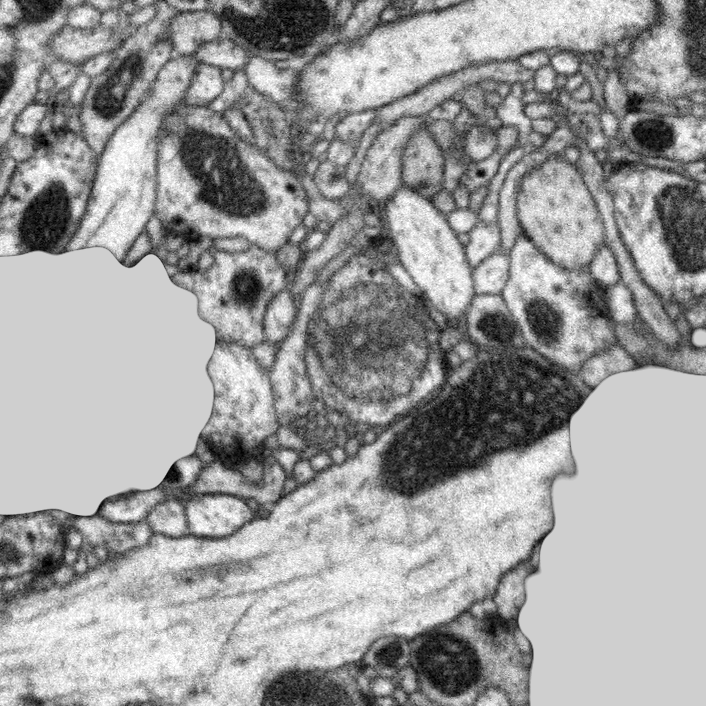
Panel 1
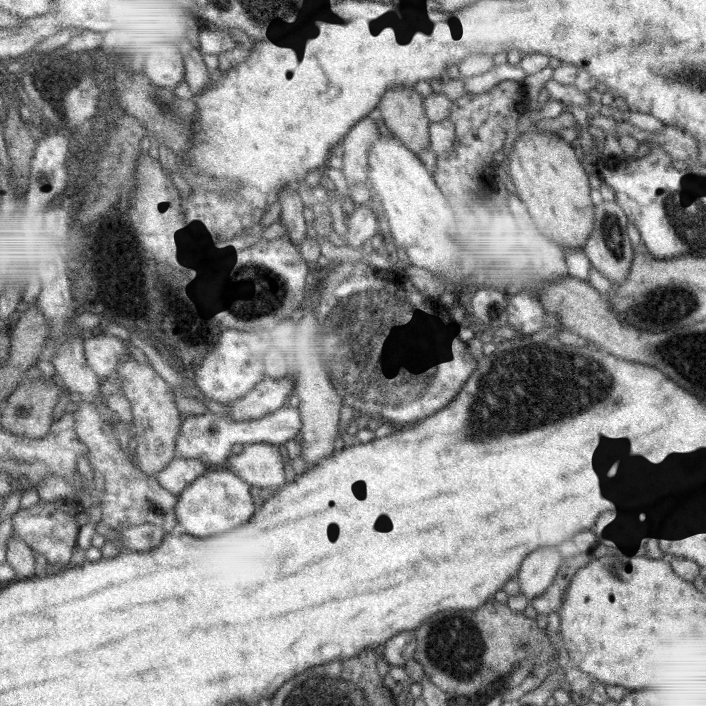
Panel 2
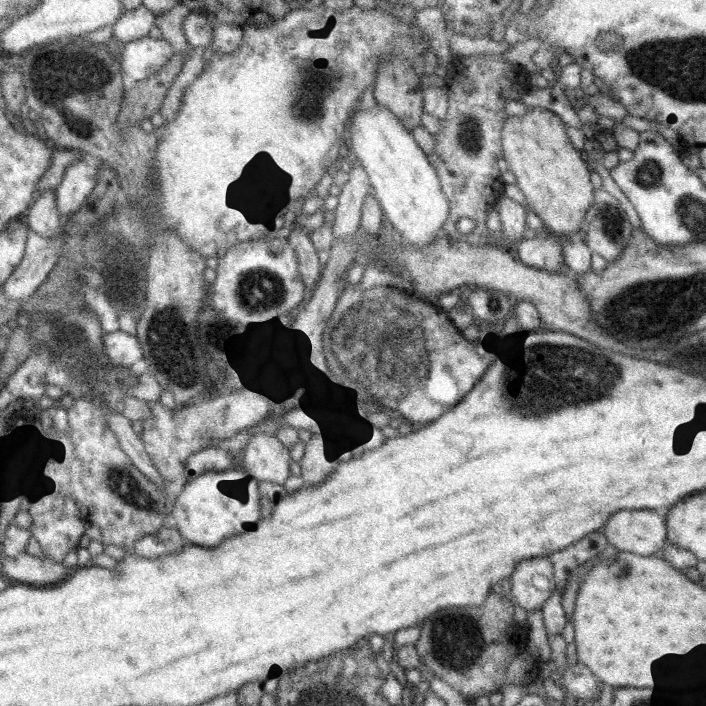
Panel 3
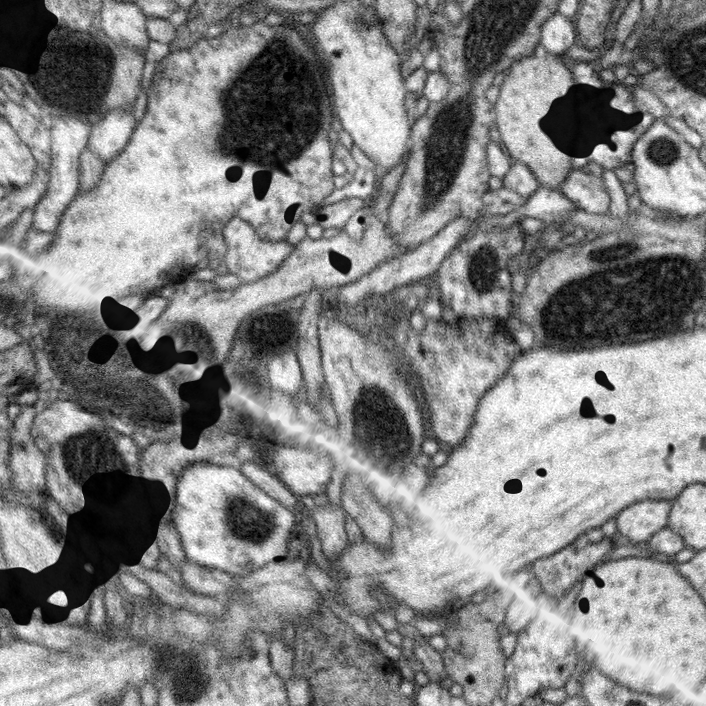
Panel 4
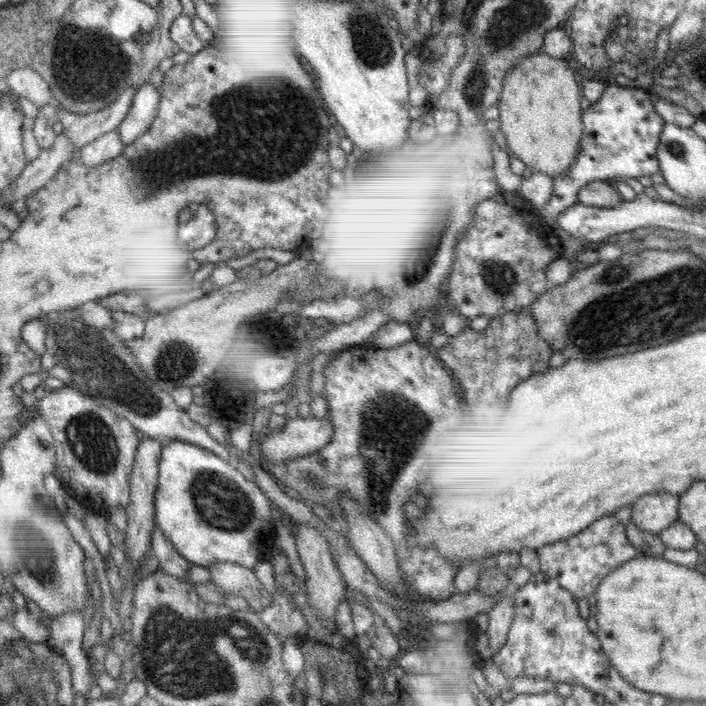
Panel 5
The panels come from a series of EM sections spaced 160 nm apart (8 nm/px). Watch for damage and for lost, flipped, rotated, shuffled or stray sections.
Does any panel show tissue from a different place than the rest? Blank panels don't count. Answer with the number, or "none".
none

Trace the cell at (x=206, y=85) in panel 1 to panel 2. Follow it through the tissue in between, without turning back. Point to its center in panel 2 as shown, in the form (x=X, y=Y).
(x=163, y=65)

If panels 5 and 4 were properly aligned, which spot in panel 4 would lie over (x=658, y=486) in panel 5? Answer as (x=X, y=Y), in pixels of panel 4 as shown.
(x=656, y=485)

